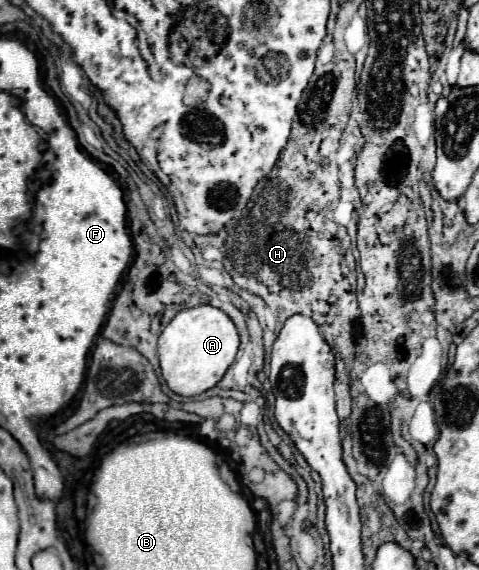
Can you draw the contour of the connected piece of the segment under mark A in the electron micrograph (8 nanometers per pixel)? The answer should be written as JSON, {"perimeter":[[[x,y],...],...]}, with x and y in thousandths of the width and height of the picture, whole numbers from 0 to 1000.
{"perimeter":[[[441,533],[378,544],[332,589],[336,656],[374,695],[411,695],[445,681],[478,649],[499,611],[499,586],[486,561]]]}

